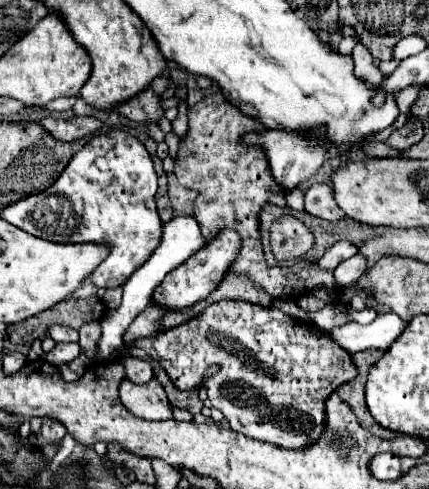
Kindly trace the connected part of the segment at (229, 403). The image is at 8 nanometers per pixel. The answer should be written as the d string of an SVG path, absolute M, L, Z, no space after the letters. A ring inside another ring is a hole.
M220 300L190 322L150 338L138 338L132 346L142 348L152 360L156 360L176 388L192 390L202 382L208 388L212 406L226 416L232 430L282 448L304 448L316 442L324 422L326 398L356 374L350 354L324 330L318 330L316 326L292 318L276 308L272 310L244 300ZM210 364L220 364L220 372L212 378L204 378Z

